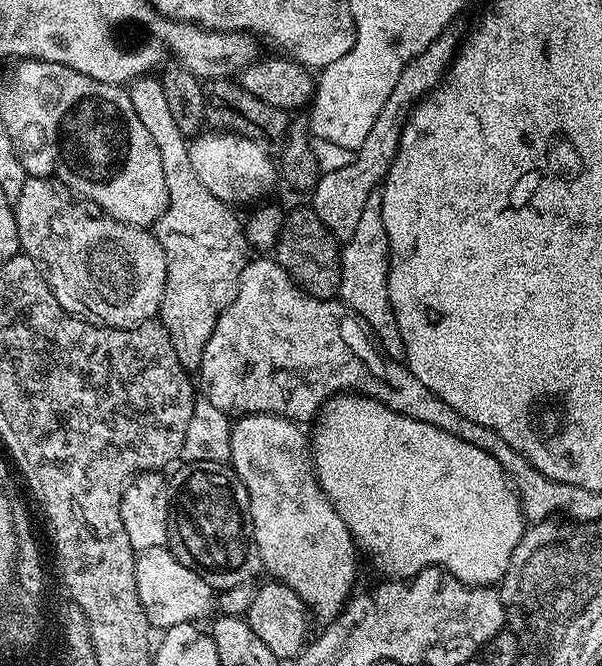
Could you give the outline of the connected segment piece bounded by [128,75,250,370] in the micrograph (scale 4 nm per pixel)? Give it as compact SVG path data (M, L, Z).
M147 75L131 81L128 88L129 98L138 115L138 119L152 136L158 152L162 154L162 170L166 179L168 205L154 225L154 235L162 246L168 261L166 262L166 286L162 294L162 302L158 313L159 323L163 324L166 334L170 334L170 342L174 342L174 354L178 354L178 362L189 370L199 369L202 362L202 350L214 334L214 326L218 326L218 318L230 306L234 294L238 290L238 278L245 264L250 259L250 245L242 227L242 220L235 216L229 205L215 198L206 190L206 186L194 173L190 163L188 140L175 125L170 104L166 101L165 91L157 77Z

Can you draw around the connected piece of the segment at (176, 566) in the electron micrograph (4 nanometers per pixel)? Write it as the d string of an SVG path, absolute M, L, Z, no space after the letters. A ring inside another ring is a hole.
M167 547L146 550L137 555L136 589L142 610L153 629L163 630L181 621L204 622L214 612L214 590L201 576L194 574L194 570L182 566Z

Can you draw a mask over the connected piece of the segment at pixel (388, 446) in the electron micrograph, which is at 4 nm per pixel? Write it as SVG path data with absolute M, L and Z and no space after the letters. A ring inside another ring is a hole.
M337 394L324 403L315 421L316 429L310 432L310 459L320 489L328 496L328 501L346 524L346 530L352 535L357 549L362 550L372 559L372 564L388 578L411 578L423 568L447 570L455 579L473 586L492 586L504 579L506 566L510 566L510 554L514 554L514 546L522 538L526 521L516 491L508 483L508 475L498 466L498 462L486 450L478 450L478 446L470 446L470 442L462 442L462 438L454 438L454 434L446 434L446 430L438 430L438 426L429 426L427 422L418 422L414 418L400 416L385 404L379 404L368 396L359 394Z

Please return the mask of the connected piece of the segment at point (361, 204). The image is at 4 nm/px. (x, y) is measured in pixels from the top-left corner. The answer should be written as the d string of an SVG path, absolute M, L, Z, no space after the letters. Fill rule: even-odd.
M445 34L435 40L425 52L415 56L404 67L402 74L398 74L398 83L395 84L394 90L390 90L386 106L382 106L378 118L374 118L374 126L370 126L362 146L355 149L356 160L342 165L341 168L332 168L325 176L323 173L317 179L310 192L310 207L314 214L318 214L322 226L326 226L326 230L330 230L330 234L335 236L337 241L346 241L354 234L358 221L362 219L362 210L366 210L366 202L381 187L382 181L392 168L396 150L400 145L400 135L409 116L416 105L443 80L444 73L447 72L457 51L458 40L451 34Z

